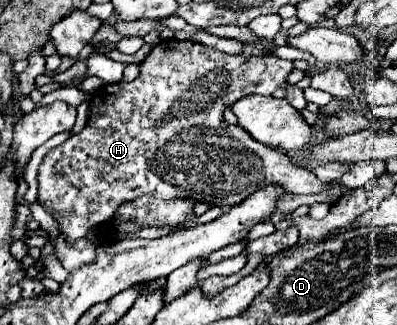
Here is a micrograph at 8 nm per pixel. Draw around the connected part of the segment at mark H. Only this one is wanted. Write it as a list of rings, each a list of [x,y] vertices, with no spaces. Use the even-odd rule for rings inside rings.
[[[179,39],[157,43],[139,65],[139,77],[129,83],[122,81],[105,85],[101,93],[103,101],[99,101],[99,91],[95,91],[85,129],[71,135],[65,143],[45,155],[37,175],[37,201],[57,219],[65,239],[75,243],[75,239],[87,237],[89,229],[109,221],[121,203],[133,201],[141,195],[151,195],[165,201],[191,197],[195,201],[207,201],[219,207],[233,207],[269,183],[281,183],[285,191],[303,195],[313,195],[333,187],[337,181],[317,179],[313,171],[291,163],[289,155],[265,147],[247,131],[241,127],[231,127],[223,119],[223,111],[237,99],[251,93],[271,95],[277,87],[287,83],[287,75],[293,69],[293,61],[279,59],[275,55],[227,55],[201,43]]]

